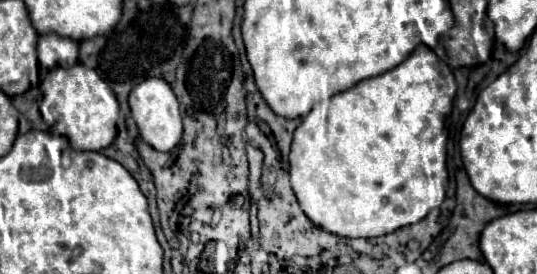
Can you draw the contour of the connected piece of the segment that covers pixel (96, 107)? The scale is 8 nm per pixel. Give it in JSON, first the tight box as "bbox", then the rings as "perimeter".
{"bbox":[39,63,119,150],"perimeter":[[[77,63],[73,68],[55,68],[51,70],[45,80],[40,82],[40,90],[42,98],[39,103],[39,110],[43,120],[47,122],[49,130],[53,134],[59,134],[59,136],[65,136],[71,144],[71,148],[75,150],[103,150],[107,148],[115,136],[117,136],[117,116],[119,116],[119,102],[113,94],[113,90],[99,78],[99,74],[91,68],[85,68],[83,64]]]}

